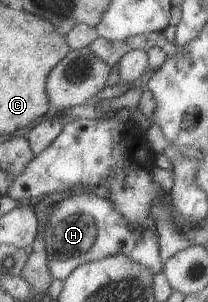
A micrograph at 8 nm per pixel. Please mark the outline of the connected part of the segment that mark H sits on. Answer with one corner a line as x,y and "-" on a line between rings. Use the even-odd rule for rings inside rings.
83,193
63,199
56,206
56,210
50,217
48,230
46,231
46,247
48,250
48,263
54,278
65,280
77,267
82,264
104,259
109,255
129,255
133,260
150,268
154,274
165,269
161,260
161,246
158,248
159,236
156,230
135,228
128,218
121,214
111,199
103,199
91,193

